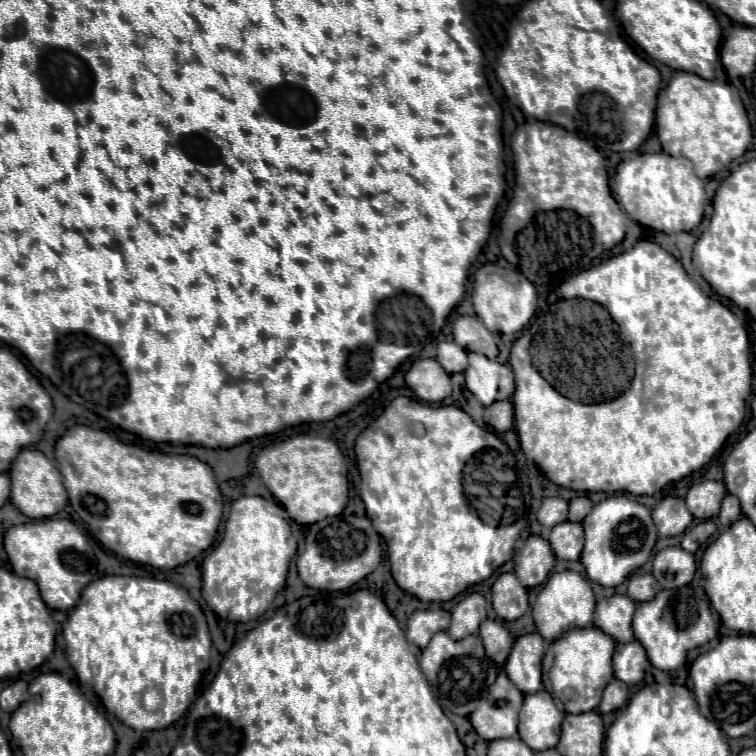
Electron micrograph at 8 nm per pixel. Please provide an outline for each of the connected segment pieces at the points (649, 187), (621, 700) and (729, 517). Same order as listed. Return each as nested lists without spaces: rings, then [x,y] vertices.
[[[636,152],[621,161],[610,188],[619,207],[635,222],[667,234],[689,232],[701,224],[705,184],[695,176],[693,164],[689,160],[675,158],[665,152]]]
[[[613,678],[605,690],[603,690],[603,700],[599,704],[599,712],[607,714],[607,712],[613,712],[613,710],[619,710],[629,698],[629,686],[617,678]]]
[[[727,494],[725,500],[721,502],[721,512],[719,512],[719,520],[721,520],[721,524],[727,528],[729,524],[733,524],[735,520],[739,520],[741,516],[743,516],[743,512],[741,512],[741,504],[739,504],[739,500],[737,500],[735,496]]]

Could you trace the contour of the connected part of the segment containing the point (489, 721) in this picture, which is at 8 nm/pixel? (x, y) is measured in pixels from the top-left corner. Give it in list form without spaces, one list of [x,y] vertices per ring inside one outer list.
[[[501,672],[469,720],[483,740],[517,736],[517,716],[521,704],[523,694],[513,688],[513,682]]]

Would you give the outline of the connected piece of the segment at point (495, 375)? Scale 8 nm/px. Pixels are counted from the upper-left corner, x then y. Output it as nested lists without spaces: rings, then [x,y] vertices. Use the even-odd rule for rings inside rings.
[[[469,352],[469,368],[465,370],[467,388],[475,394],[475,398],[483,406],[489,406],[497,400],[503,368],[505,368],[505,364],[489,360],[483,354]]]

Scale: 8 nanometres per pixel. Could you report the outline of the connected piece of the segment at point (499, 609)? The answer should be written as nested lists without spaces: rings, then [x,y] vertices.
[[[501,574],[495,580],[491,592],[493,592],[495,614],[503,620],[517,620],[529,608],[527,590],[521,586],[515,574]]]

